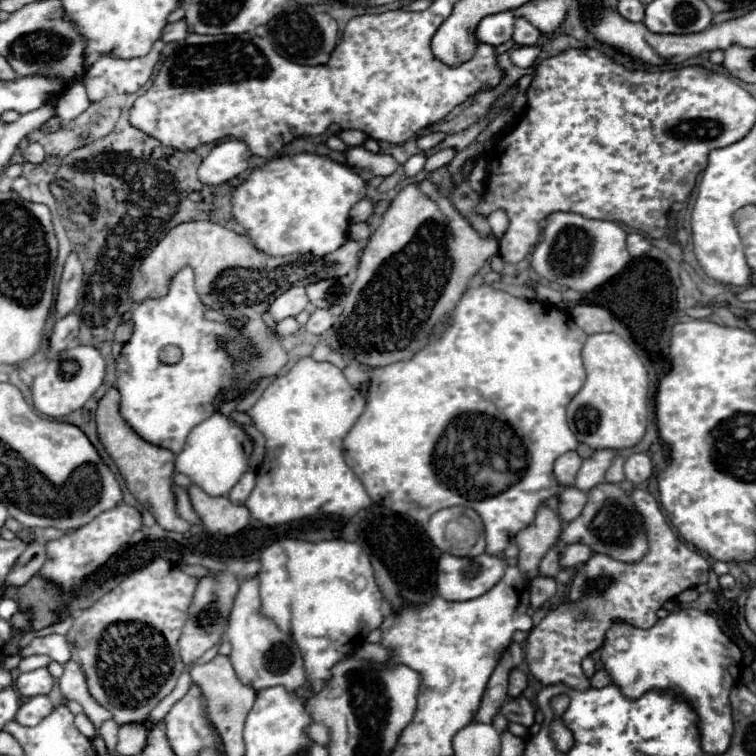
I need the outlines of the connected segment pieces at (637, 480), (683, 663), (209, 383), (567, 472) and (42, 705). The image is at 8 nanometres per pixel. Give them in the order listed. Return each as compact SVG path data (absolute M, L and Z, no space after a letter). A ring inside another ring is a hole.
M632 453L624 463L624 473L626 473L626 479L630 483L634 483L634 485L644 483L652 475L650 457L644 453Z
M686 609L668 613L650 629L614 623L602 645L602 663L616 685L634 685L638 693L646 693L648 689L668 689L684 695L698 711L702 749L712 755L720 755L728 749L734 729L728 701L734 685L734 677L730 675L732 655L730 639L722 633L714 615Z
M190 267L180 269L168 283L168 293L164 297L156 299L144 299L136 303L136 307L130 313L132 323L132 335L122 345L122 353L116 359L116 389L120 391L120 415L122 419L148 443L170 449L172 453L180 453L184 447L184 441L192 427L196 427L200 421L208 419L218 411L216 397L220 391L230 389L234 385L234 367L236 359L228 353L226 345L230 341L236 343L248 343L244 335L232 325L216 323L204 317L206 305L198 297L194 289L194 273ZM164 345L178 345L182 349L182 361L176 365L164 365L160 363L160 349Z
M570 451L570 453L564 453L562 457L558 457L556 463L554 463L554 475L556 475L558 483L562 487L572 485L574 479L576 479L576 473L580 469L580 465L582 465L582 459L578 457L576 451Z
M38 695L28 699L16 713L16 721L20 725L38 725L46 715L54 711L54 703L48 695Z

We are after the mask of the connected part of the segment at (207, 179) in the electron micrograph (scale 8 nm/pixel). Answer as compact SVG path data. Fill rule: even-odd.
M230 139L216 145L202 161L198 177L206 185L220 185L248 169L252 153L244 141Z

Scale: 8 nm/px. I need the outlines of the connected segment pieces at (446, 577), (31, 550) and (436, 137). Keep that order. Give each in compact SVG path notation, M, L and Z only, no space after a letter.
M444 553L438 561L438 593L448 601L468 601L490 591L504 575L506 561L498 555L454 557Z
M36 539L36 541L32 541L32 543L26 547L26 551L18 557L16 565L14 565L12 571L8 573L6 585L16 585L16 587L20 587L20 585L28 583L30 577L34 577L34 575L40 571L40 567L44 565L44 561L46 561L46 543L40 541L40 539Z
M430 133L430 135L424 135L424 137L418 139L418 147L420 147L420 149L432 149L432 147L436 147L444 137L446 137L446 133Z

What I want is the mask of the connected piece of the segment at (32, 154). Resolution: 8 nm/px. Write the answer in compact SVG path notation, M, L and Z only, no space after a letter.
M30 143L26 149L24 149L24 159L30 161L30 163L42 163L44 161L44 149L40 143Z

